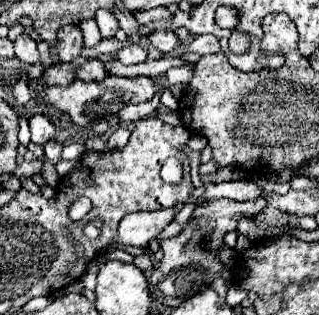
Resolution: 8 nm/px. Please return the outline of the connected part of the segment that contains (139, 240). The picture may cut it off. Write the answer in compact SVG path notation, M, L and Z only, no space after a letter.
M165 208L161 212L145 212L145 214L127 214L121 218L117 234L113 240L125 246L149 246L149 240L159 236L163 228L173 220L175 208Z

